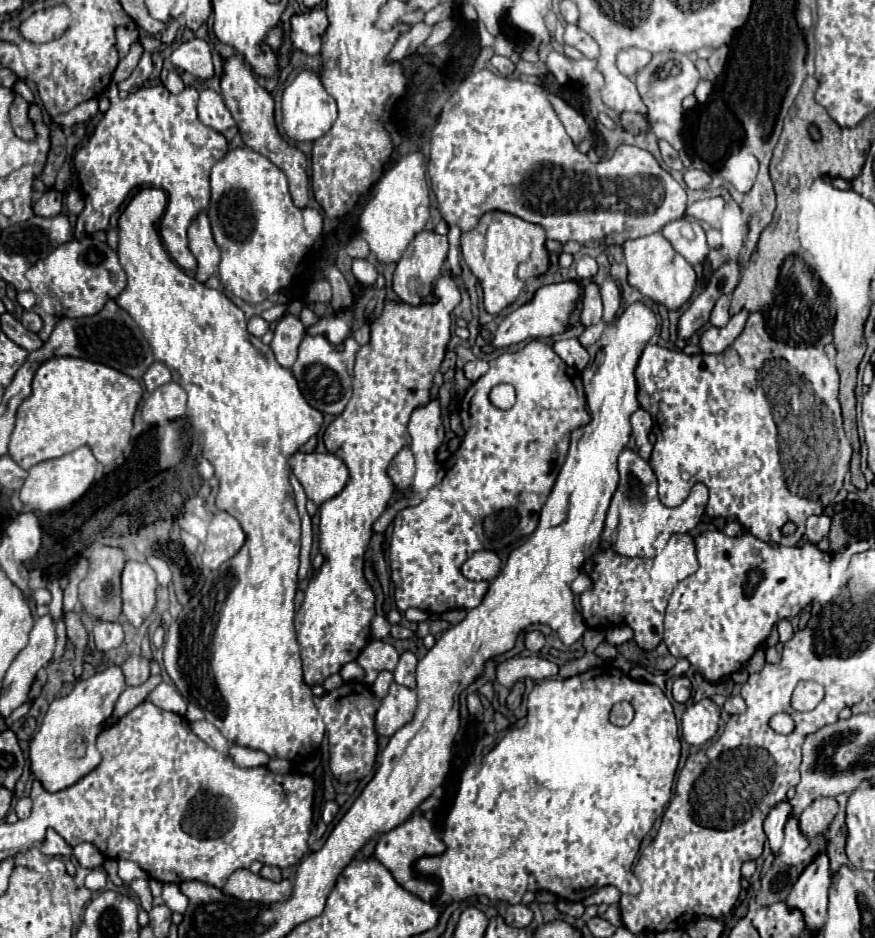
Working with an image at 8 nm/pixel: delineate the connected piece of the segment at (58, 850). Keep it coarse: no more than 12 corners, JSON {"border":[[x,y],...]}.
{"border":[[47,830],[41,844],[45,856],[71,856],[71,846]]}

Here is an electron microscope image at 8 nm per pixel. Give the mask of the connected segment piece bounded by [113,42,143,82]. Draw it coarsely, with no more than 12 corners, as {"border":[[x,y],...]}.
{"border":[[133,44],[129,54],[117,64],[113,80],[129,78],[141,58],[141,44]]}

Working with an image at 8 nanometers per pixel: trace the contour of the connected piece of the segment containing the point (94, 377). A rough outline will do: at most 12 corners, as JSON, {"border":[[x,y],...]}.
{"border":[[49,358],[17,410],[9,456],[29,470],[79,446],[111,464],[141,384]]}

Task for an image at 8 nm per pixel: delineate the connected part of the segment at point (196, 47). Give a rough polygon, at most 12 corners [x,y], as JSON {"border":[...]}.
{"border":[[193,38],[179,44],[169,60],[197,78],[213,76],[211,48]]}

